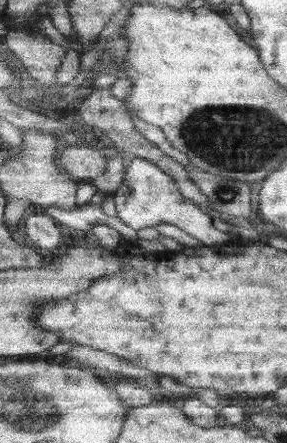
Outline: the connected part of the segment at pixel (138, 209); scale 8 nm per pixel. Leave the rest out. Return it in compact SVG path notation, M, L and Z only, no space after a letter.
M134 156L130 166L127 169L125 181L115 194L117 211L121 220L124 220L125 224L135 228L135 230L141 230L141 228L147 228L147 226L156 227L159 224L169 223L178 226L191 236L199 241L202 241L205 246L216 247L229 242L231 235L230 232L221 232L214 224L214 218L207 213L191 199L188 199L181 192L178 182L175 181L167 172L164 172L157 164L150 162L149 160Z

